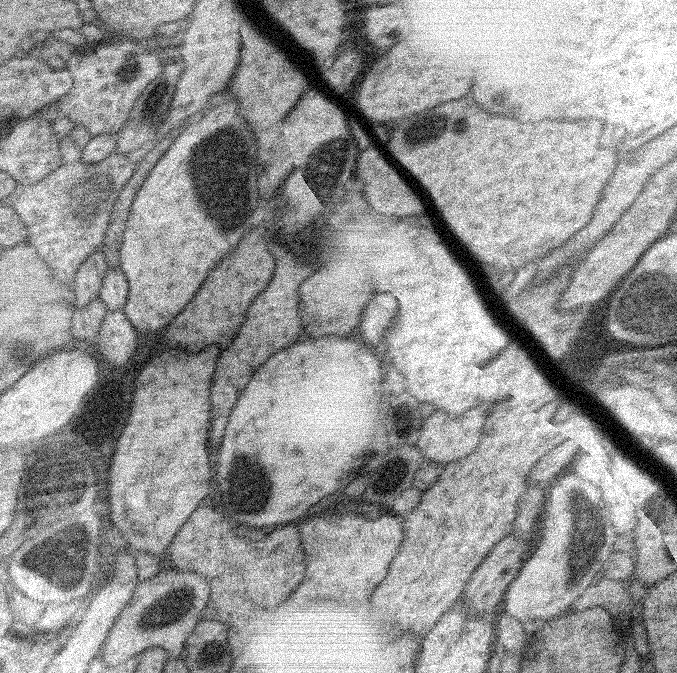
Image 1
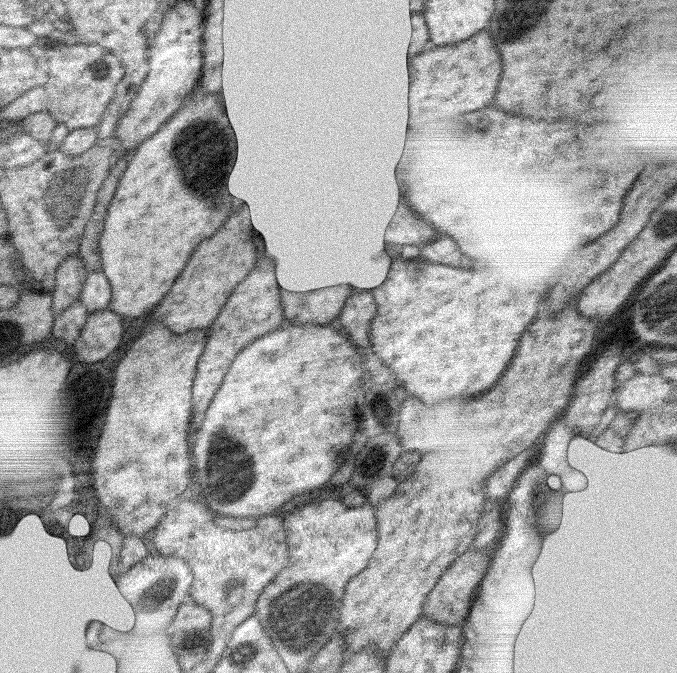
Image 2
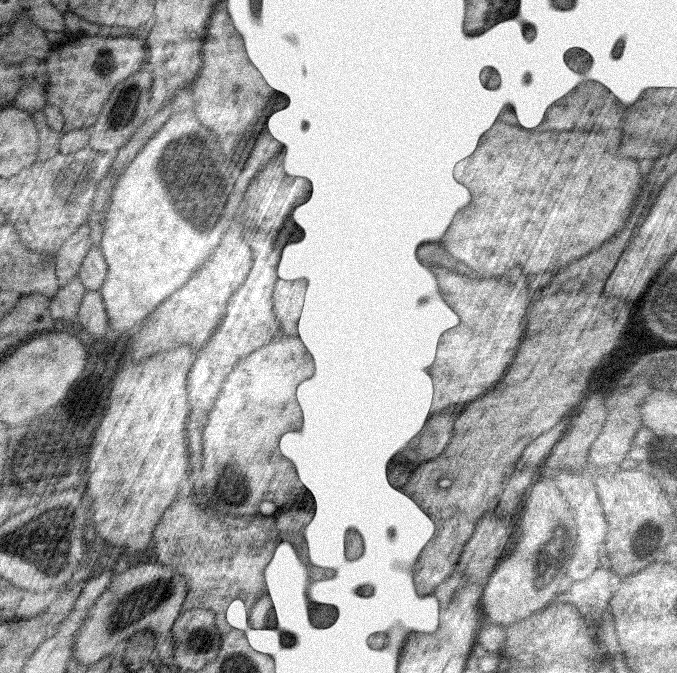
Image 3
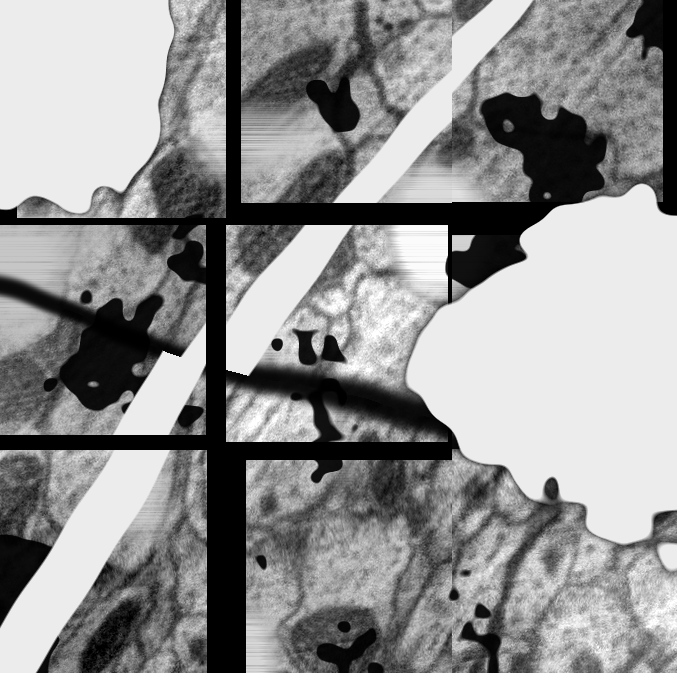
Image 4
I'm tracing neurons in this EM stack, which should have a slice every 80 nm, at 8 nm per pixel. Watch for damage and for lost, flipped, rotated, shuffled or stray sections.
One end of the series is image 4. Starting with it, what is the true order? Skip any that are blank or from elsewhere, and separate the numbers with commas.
4, 3, 1, 2

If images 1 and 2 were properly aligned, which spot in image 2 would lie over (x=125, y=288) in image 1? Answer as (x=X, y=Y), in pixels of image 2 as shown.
(x=105, y=278)

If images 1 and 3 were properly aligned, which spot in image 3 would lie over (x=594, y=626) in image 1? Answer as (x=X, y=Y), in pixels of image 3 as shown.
(x=566, y=624)

